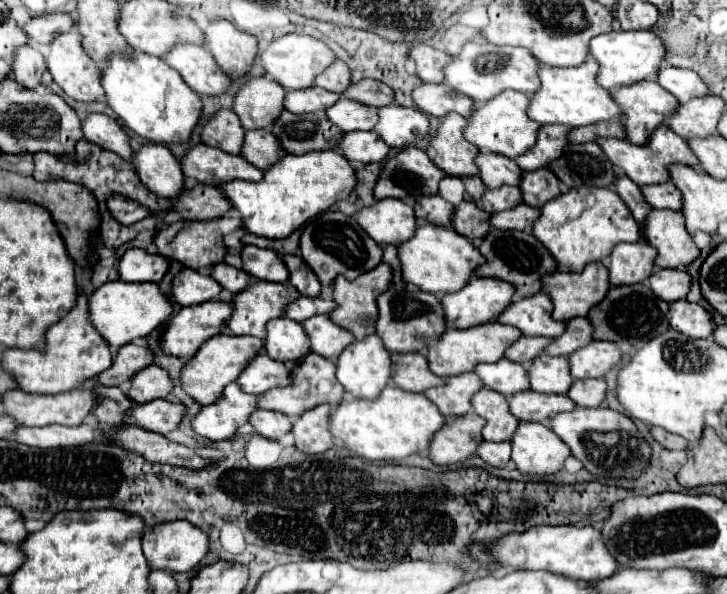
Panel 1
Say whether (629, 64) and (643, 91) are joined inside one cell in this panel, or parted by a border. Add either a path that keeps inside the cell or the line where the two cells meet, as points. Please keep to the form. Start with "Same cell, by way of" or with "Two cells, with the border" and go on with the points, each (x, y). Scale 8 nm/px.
Two cells, with the border (611, 91), (616, 91), (618, 88), (621, 88), (622, 86), (631, 86), (632, 84), (637, 84), (638, 82), (656, 81)

